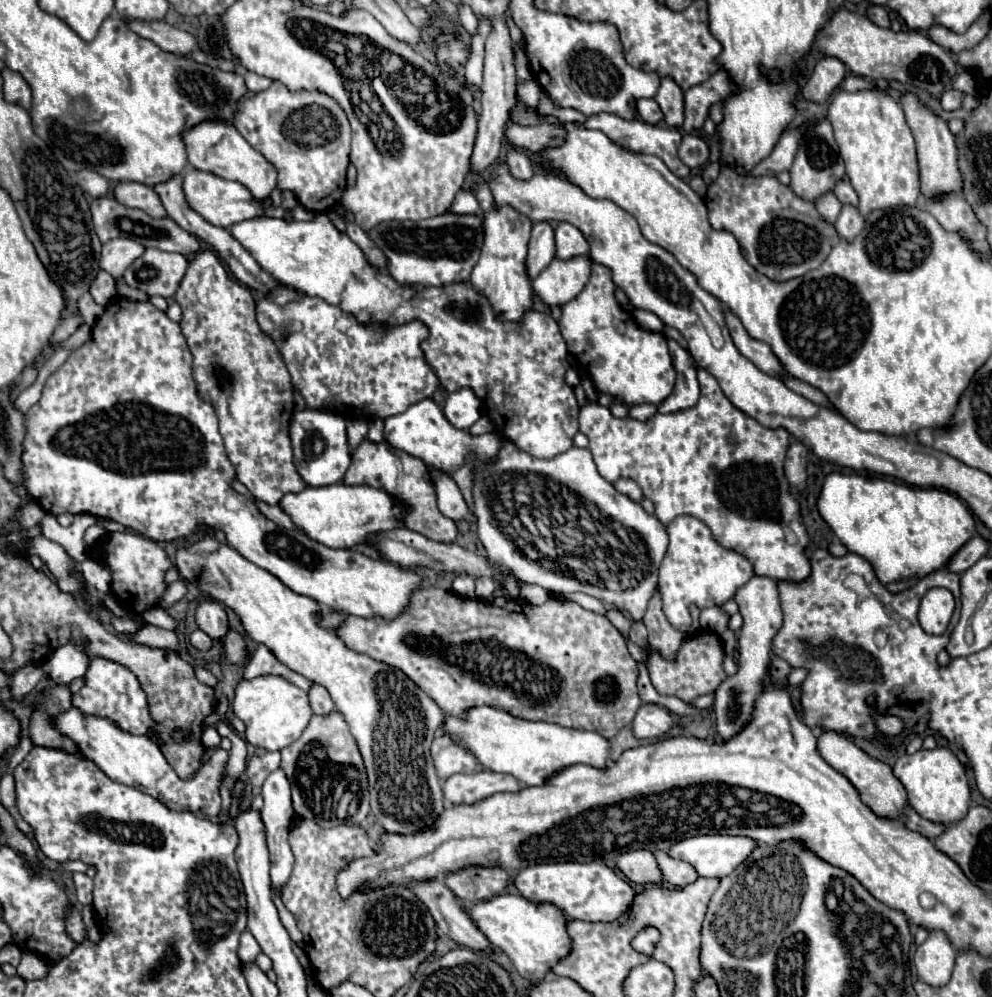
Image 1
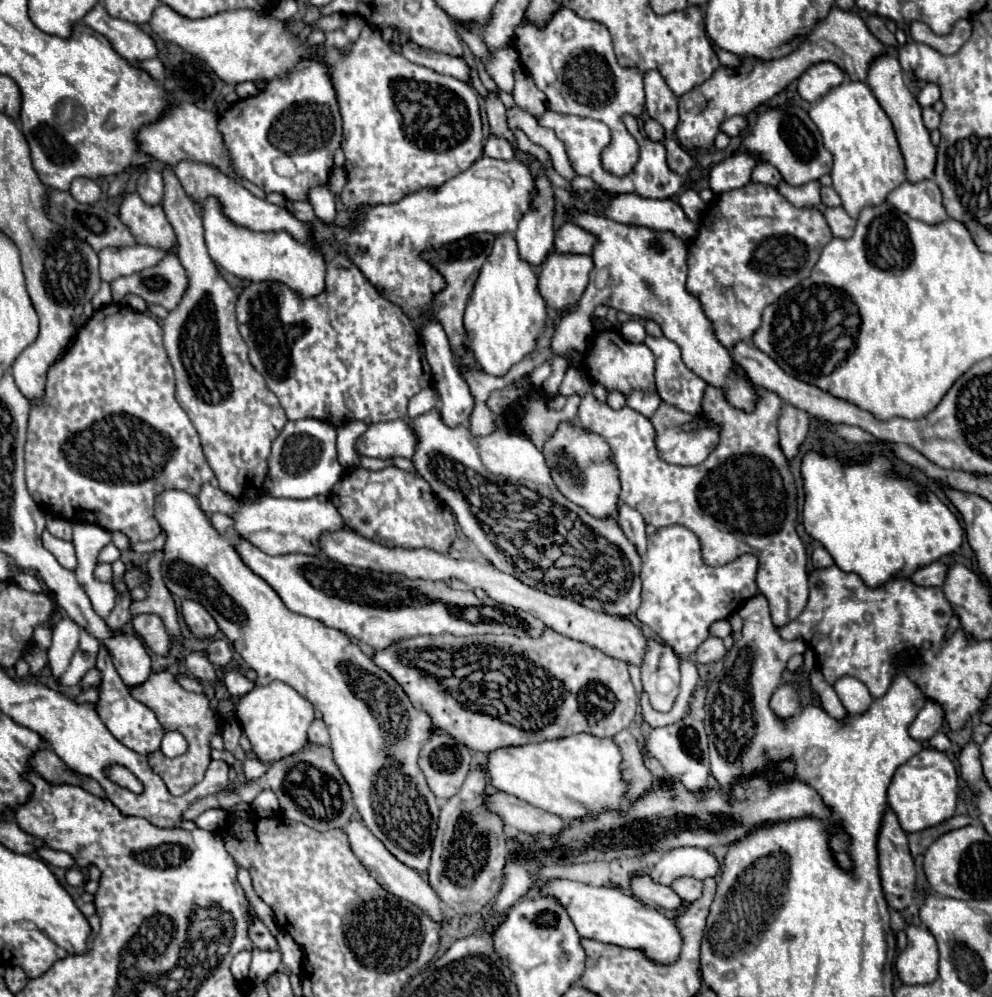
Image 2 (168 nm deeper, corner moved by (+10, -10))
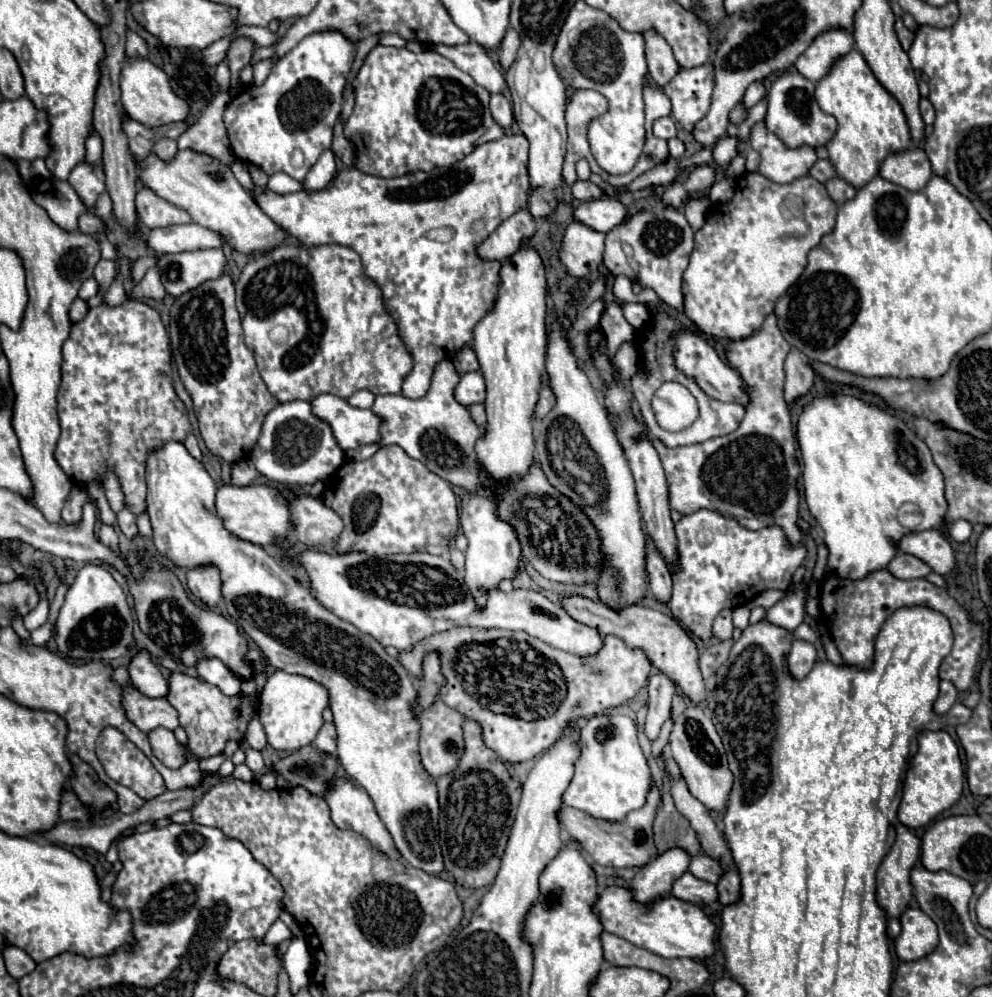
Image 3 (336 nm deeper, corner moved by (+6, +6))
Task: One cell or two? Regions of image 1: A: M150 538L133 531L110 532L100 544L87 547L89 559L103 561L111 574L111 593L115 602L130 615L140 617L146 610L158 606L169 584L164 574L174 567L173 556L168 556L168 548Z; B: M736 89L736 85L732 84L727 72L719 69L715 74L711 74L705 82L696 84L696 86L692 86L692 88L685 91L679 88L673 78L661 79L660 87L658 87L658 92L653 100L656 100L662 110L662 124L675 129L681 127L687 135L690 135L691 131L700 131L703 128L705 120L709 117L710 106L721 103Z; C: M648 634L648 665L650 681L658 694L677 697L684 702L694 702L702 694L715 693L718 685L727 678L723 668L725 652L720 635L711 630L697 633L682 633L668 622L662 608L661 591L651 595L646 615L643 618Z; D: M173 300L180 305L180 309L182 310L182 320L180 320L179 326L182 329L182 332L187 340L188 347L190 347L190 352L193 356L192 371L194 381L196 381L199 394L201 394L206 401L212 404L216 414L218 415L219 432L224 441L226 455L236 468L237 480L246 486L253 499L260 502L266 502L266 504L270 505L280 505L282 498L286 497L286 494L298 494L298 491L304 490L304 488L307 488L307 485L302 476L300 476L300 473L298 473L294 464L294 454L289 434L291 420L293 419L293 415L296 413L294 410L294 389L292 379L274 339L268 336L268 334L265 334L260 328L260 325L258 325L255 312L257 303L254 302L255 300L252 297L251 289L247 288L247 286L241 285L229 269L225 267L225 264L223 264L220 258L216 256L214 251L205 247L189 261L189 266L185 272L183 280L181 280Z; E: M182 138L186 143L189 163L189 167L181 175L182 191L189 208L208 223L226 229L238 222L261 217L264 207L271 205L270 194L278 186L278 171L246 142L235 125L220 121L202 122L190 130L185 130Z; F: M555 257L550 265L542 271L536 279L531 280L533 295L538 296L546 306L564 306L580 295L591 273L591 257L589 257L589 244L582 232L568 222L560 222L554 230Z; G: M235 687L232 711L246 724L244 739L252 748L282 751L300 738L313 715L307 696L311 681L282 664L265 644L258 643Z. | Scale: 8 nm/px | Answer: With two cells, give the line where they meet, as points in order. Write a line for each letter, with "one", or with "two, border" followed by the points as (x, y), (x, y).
A: one
B: two, border (683, 91), (683, 120), (681, 127)
C: two, border (688, 634), (682, 640), (672, 658), (666, 657), (656, 650), (648, 653)
D: one
E: two, border (189, 167), (209, 171), (225, 179), (241, 183), (259, 203), (269, 199)
F: two, border (588, 255), (577, 255), (569, 259), (554, 257)
G: two, border (242, 678), (249, 679), (260, 675), (279, 675), (306, 691)

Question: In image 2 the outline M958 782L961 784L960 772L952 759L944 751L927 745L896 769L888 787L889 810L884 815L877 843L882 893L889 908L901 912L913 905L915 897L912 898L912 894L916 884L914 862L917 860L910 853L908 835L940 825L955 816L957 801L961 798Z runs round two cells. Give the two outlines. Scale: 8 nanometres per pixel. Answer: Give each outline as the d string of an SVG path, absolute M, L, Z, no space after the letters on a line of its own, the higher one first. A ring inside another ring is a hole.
M925 745L906 763L896 769L892 783L888 787L889 809L898 817L900 827L907 835L918 833L940 825L955 816L958 795L958 782L961 784L960 772L946 753Z
M892 809L887 810L887 815L884 815L877 846L879 848L879 874L882 893L884 893L888 907L898 912L906 911L915 900L915 897L912 898L912 894L914 894L914 884L916 884L914 862L917 860L910 853L907 832L904 832L900 827L898 817L892 812Z

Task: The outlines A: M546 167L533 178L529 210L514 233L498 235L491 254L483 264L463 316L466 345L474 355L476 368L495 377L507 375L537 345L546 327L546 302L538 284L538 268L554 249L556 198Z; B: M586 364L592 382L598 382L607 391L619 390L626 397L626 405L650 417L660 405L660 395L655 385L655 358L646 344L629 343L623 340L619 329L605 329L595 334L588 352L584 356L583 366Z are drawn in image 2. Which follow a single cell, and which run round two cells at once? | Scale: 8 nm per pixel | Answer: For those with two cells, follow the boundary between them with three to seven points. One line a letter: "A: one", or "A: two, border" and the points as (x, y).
A: two, border (512, 234), (519, 255), (537, 268)
B: two, border (655, 391), (645, 391), (636, 388), (626, 397)

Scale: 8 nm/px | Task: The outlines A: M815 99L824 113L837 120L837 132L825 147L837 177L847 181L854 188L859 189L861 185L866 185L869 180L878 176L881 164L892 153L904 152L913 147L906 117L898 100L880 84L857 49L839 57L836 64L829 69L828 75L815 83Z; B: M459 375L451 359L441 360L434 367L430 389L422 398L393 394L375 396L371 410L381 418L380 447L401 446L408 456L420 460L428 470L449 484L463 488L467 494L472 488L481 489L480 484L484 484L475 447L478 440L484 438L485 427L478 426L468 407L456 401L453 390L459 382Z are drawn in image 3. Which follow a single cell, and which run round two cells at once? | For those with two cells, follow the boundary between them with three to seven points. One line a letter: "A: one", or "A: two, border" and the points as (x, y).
A: one
B: one

